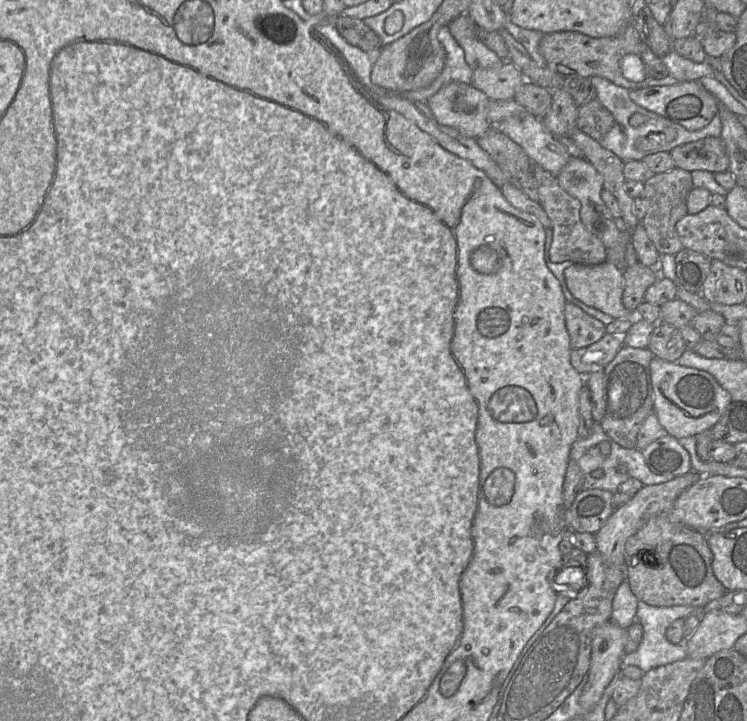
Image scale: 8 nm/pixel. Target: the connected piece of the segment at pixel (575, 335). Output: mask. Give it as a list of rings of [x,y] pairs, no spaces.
[[[566,302],[564,315],[572,349],[587,347],[606,334],[604,323],[572,303]]]

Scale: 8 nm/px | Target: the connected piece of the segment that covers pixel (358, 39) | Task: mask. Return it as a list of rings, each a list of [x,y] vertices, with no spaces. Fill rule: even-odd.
[[[340,14],[335,17],[334,24],[349,44],[363,51],[381,49],[380,37],[363,20]]]

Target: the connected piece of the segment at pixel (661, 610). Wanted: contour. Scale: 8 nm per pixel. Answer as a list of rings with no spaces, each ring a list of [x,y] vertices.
[[[638,601],[637,604],[637,612],[636,612],[636,620],[638,621],[638,623],[640,623],[643,627],[643,636],[642,636],[642,640],[637,648],[637,650],[635,650],[634,652],[631,653],[626,653],[622,659],[622,665],[624,666],[637,666],[638,668],[640,668],[642,670],[642,672],[647,672],[655,667],[659,667],[659,666],[663,666],[663,665],[667,665],[676,661],[680,661],[685,659],[686,657],[688,657],[686,649],[684,647],[684,643],[683,644],[672,644],[670,643],[667,639],[666,639],[666,630],[668,628],[668,626],[674,622],[677,619],[683,618],[686,619],[689,616],[690,612],[695,611],[695,609],[700,609],[700,608],[693,608],[691,606],[670,606],[670,607],[655,607],[655,606],[650,606],[647,603],[643,602],[643,601]]]

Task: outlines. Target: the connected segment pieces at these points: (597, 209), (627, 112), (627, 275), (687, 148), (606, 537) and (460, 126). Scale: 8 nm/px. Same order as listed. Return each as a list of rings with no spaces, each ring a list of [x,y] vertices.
[[[571,157],[567,162],[567,164],[556,176],[556,178],[559,181],[560,186],[568,194],[577,198],[580,201],[581,203],[580,218],[586,229],[601,240],[606,250],[611,249],[617,244],[620,244],[623,247],[625,247],[626,253],[626,247],[628,243],[631,242],[631,233],[629,231],[620,231],[618,227],[614,224],[613,220],[615,218],[612,217],[607,206],[605,205],[604,201],[601,198],[601,192],[603,190],[603,178],[600,175],[600,173],[595,169],[595,167],[583,157]]]
[[[592,76],[591,82],[596,89],[596,99],[613,115],[617,124],[623,127],[624,117],[641,114],[647,119],[660,117],[645,108],[635,104],[629,97],[627,88],[599,76]]]
[[[637,262],[623,271],[623,278],[622,302],[626,309],[634,311],[644,301],[646,290],[657,281],[659,274]]]
[[[706,137],[679,145],[670,152],[675,168],[691,171],[725,172],[729,156],[721,137]]]
[[[691,470],[667,482],[643,486],[630,501],[619,509],[614,510],[601,529],[594,534],[596,552],[609,564],[618,568],[624,568],[626,541],[636,534],[650,519],[663,513],[673,513],[677,498],[703,476]]]
[[[451,82],[431,96],[427,103],[440,124],[477,139],[495,126],[487,116],[490,101],[472,84]]]

